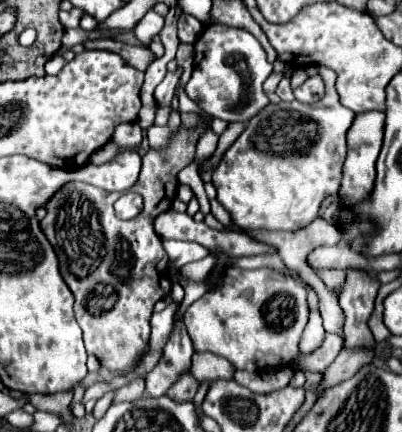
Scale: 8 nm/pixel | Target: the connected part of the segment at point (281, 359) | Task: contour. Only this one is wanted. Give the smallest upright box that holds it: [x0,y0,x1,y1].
[184,267,308,371]

